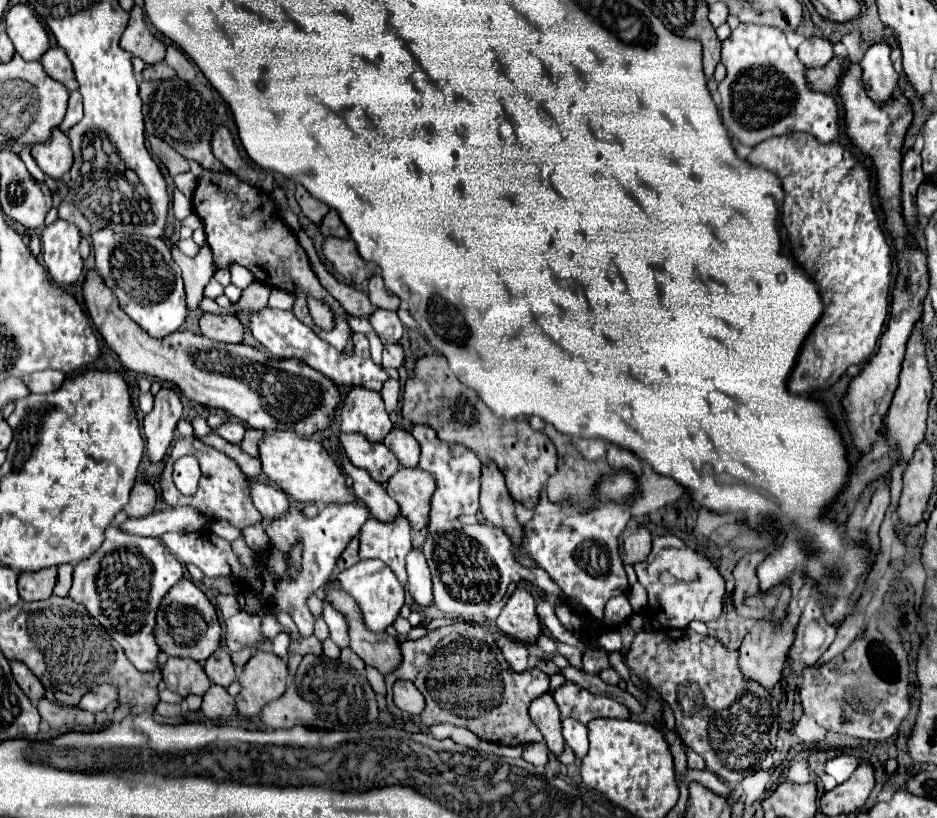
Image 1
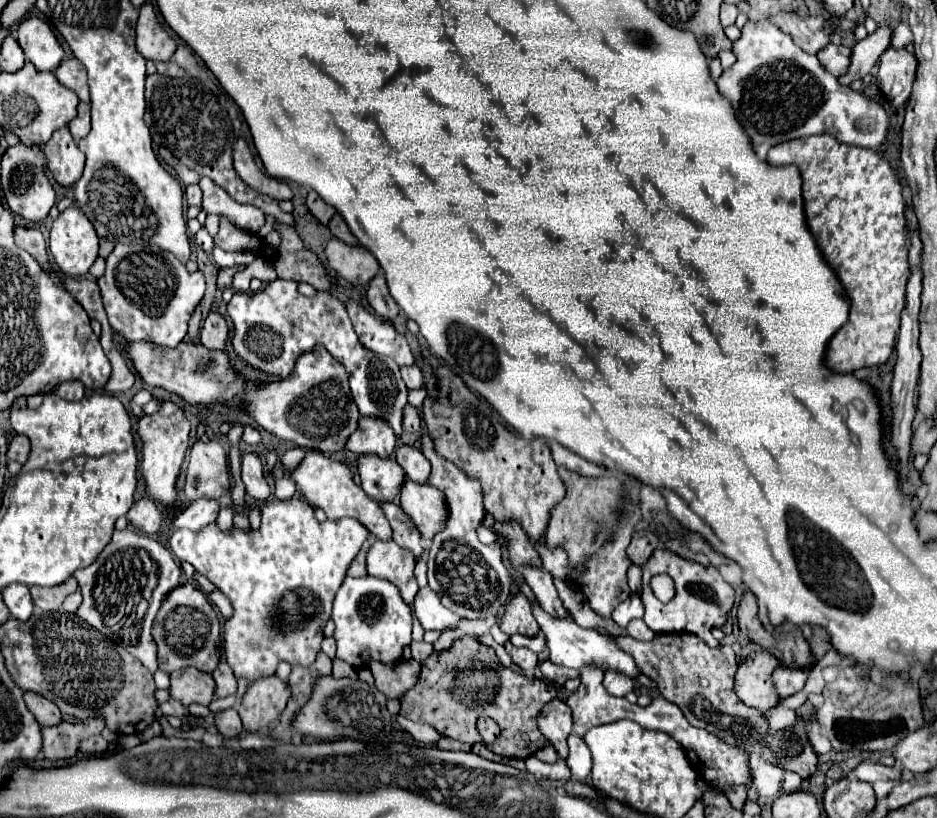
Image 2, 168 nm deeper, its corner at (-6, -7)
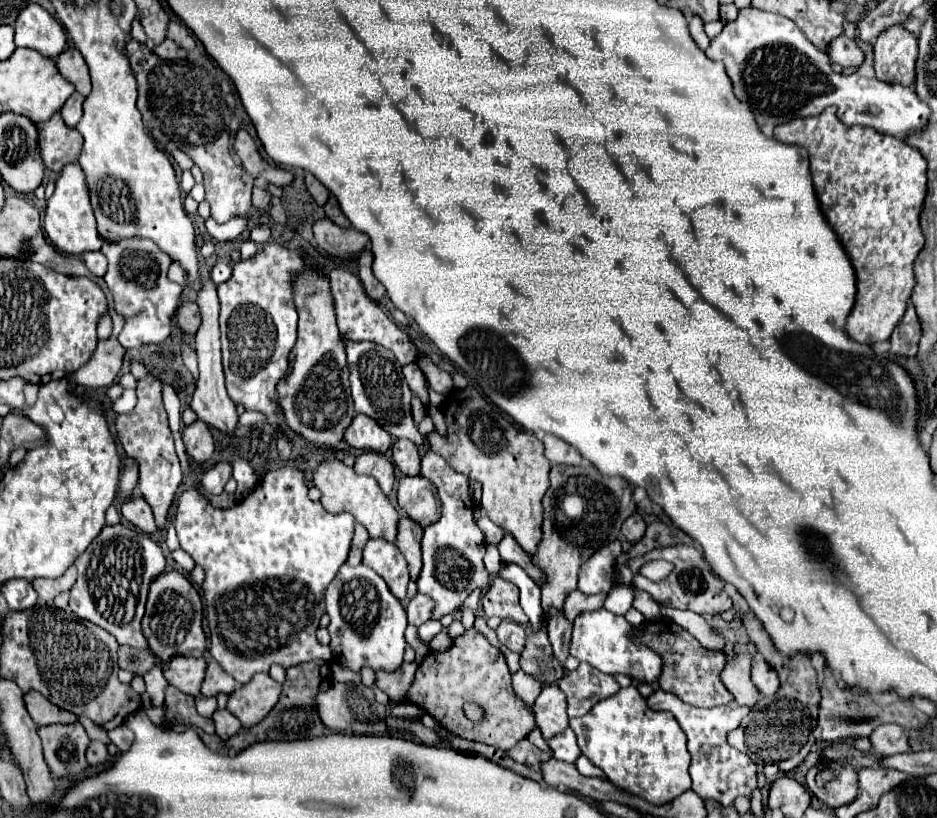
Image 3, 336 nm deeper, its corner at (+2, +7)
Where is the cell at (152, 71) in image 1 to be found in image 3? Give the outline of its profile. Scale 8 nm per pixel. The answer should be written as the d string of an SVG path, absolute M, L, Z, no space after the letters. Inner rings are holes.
M165 39L161 45L157 45L155 49L153 49L159 57L163 57L163 59L181 59L181 57L187 57L187 51L183 49L183 47L179 47L175 41L171 41L171 39Z

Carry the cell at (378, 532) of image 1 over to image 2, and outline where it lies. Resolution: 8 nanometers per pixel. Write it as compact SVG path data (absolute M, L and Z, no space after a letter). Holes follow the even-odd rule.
M375 539L367 553L367 573L375 577L385 577L397 585L405 603L413 603L419 591L415 575L415 555L409 549L399 547L393 541Z

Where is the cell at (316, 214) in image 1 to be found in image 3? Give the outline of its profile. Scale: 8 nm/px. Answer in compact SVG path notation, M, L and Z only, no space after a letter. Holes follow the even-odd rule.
M311 173L305 175L305 185L309 189L309 193L313 195L313 199L317 201L317 205L325 205L327 199L329 199L329 191L325 189L325 185L321 185Z

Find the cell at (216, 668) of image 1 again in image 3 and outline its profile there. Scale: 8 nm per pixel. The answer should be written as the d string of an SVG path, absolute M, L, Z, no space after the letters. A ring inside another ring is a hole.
M209 661L207 665L207 673L205 673L205 681L203 681L203 687L201 687L201 695L203 697L215 697L219 693L225 693L225 695L231 695L235 691L237 683L231 675L223 673L215 661Z

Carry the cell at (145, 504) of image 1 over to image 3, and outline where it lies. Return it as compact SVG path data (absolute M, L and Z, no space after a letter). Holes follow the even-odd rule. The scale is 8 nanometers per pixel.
M135 497L135 501L127 501L121 507L121 515L133 523L137 529L145 531L145 533L153 533L157 531L155 521L153 521L153 513L151 507L147 505L147 501L143 501L141 497Z

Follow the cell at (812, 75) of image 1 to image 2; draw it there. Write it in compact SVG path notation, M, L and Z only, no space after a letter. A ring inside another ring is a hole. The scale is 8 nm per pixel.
M883 27L883 29L877 29L873 35L867 35L863 41L859 41L853 47L849 71L841 75L837 81L849 87L855 79L863 79L873 69L879 55L889 47L889 39L891 39L891 29Z

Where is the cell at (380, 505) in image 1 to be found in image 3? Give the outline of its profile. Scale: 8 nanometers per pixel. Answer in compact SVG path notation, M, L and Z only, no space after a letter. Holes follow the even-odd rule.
M401 519L399 521L399 537L397 537L397 547L407 559L409 565L409 575L413 581L419 579L421 573L421 537L423 529L417 525L413 519Z

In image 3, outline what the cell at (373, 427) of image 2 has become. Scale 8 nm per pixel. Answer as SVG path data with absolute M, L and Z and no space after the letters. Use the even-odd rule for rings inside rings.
M355 415L353 423L349 425L349 429L345 433L345 441L353 449L375 451L375 453L387 453L393 443L383 427L375 425L375 421L371 421L369 417L363 417L363 415Z

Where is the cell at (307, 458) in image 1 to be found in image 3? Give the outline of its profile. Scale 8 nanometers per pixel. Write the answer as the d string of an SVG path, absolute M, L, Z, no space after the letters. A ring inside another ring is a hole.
M325 461L315 469L315 487L321 489L323 497L321 503L331 513L351 513L357 523L361 523L369 535L393 541L397 539L397 527L399 527L399 511L391 505L387 495L381 491L379 483L373 477L363 477L353 471L353 467L343 465L341 461Z

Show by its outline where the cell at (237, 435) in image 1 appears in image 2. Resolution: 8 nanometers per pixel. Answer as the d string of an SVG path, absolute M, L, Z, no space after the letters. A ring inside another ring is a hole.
M249 425L243 427L243 435L241 435L243 445L255 445L259 441L261 441L261 435L259 435L259 431L255 427L249 427Z

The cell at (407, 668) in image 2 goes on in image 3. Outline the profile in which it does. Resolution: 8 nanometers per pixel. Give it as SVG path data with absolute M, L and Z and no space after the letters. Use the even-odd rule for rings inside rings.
M403 663L395 673L377 671L377 687L389 695L391 703L403 703L413 683L417 663Z

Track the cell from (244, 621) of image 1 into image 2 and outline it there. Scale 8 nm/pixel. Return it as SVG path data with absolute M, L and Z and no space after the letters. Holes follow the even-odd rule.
M273 497L261 509L261 531L243 533L235 527L231 533L223 533L215 523L211 523L211 527L203 527L203 531L175 531L169 539L171 551L179 561L191 563L197 573L205 575L231 599L235 613L225 621L225 657L233 673L245 677L249 683L273 675L281 659L305 667L315 661L315 655L321 649L323 627L331 615L333 597L359 547L369 539L369 531L349 517L319 523L313 507L301 499L279 501Z

